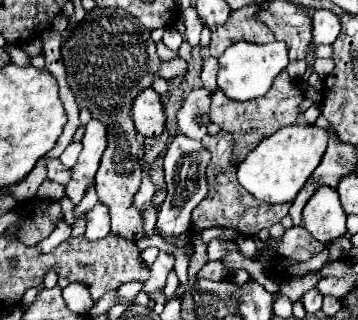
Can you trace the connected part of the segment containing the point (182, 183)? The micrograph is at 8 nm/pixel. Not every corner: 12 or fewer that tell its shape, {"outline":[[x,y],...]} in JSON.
{"outline":[[177,134],[163,156],[167,198],[157,234],[191,228],[191,210],[207,196],[211,156]]}

